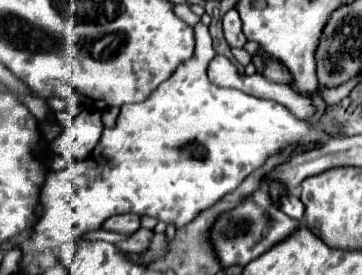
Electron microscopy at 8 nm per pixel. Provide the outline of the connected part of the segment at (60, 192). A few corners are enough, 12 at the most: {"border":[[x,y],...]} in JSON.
{"border":[[195,55],[49,171],[23,253],[119,213],[175,227],[331,135]]}

